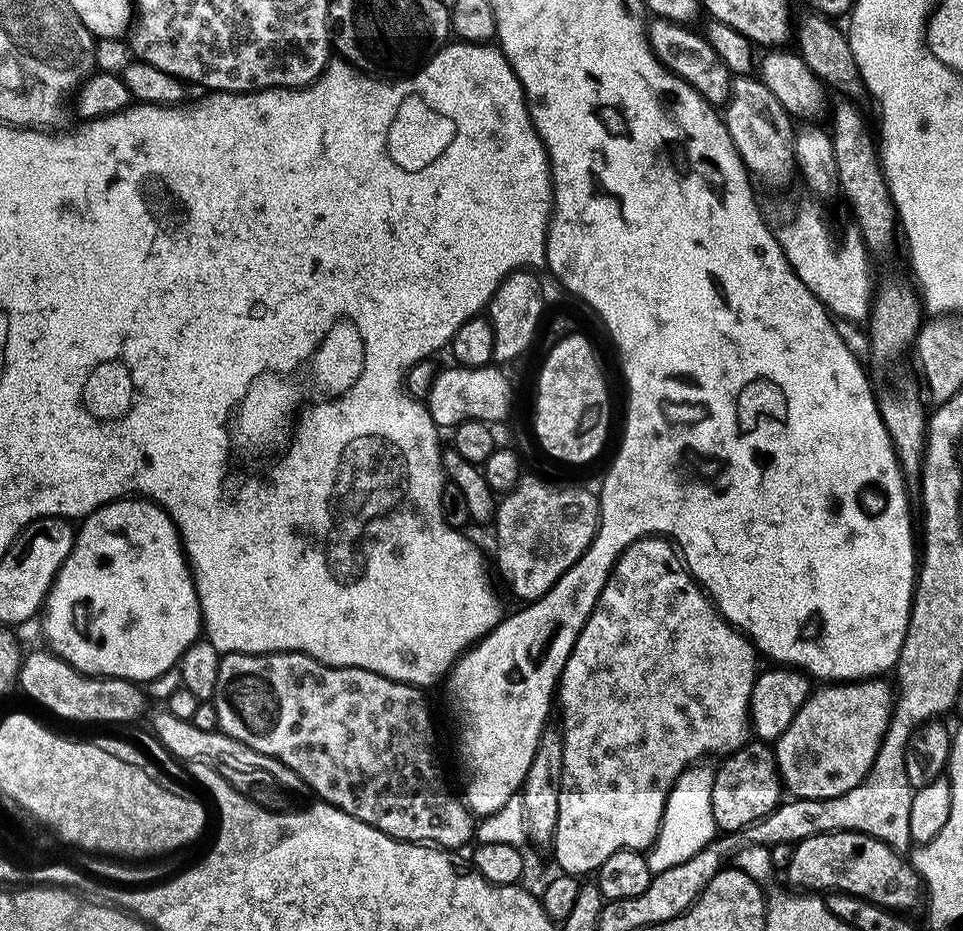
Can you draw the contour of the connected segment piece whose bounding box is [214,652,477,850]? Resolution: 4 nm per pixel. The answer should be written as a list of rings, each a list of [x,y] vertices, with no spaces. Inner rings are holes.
[[[225,652],[221,655],[218,666],[218,686],[214,703],[217,710],[219,731],[230,738],[238,738],[238,742],[246,742],[258,754],[266,754],[270,758],[278,758],[294,774],[298,774],[301,785],[313,788],[319,799],[332,804],[338,810],[358,818],[358,822],[366,822],[366,826],[374,826],[374,830],[382,830],[395,840],[408,840],[411,844],[430,844],[437,848],[460,850],[463,844],[471,845],[477,828],[477,821],[456,796],[444,785],[440,777],[440,764],[436,761],[436,728],[432,725],[432,712],[428,709],[428,700],[424,697],[425,689],[414,684],[403,684],[401,680],[391,680],[377,672],[361,668],[331,668],[328,664],[310,658],[310,654],[301,652],[265,652],[263,656],[251,656],[245,652]]]

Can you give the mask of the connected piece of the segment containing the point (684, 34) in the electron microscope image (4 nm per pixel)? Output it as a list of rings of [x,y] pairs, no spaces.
[[[655,17],[648,25],[648,42],[661,64],[676,76],[683,78],[688,85],[694,86],[713,107],[722,108],[727,105],[733,73],[722,62],[722,58],[714,53],[714,48],[710,46],[707,37],[690,31],[685,25]]]

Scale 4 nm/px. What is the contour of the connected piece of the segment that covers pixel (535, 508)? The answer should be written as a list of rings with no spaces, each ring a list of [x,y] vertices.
[[[528,474],[521,475],[511,490],[499,497],[494,517],[496,568],[520,602],[531,602],[546,594],[554,582],[582,556],[596,536],[599,515],[599,497],[593,491],[590,493],[582,488],[560,488]]]

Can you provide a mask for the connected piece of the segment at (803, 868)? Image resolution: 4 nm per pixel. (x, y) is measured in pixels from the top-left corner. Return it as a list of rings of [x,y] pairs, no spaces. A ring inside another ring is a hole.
[[[835,831],[806,838],[793,847],[786,875],[793,889],[858,896],[896,914],[912,914],[922,904],[922,881],[915,868],[886,842],[866,833]]]

